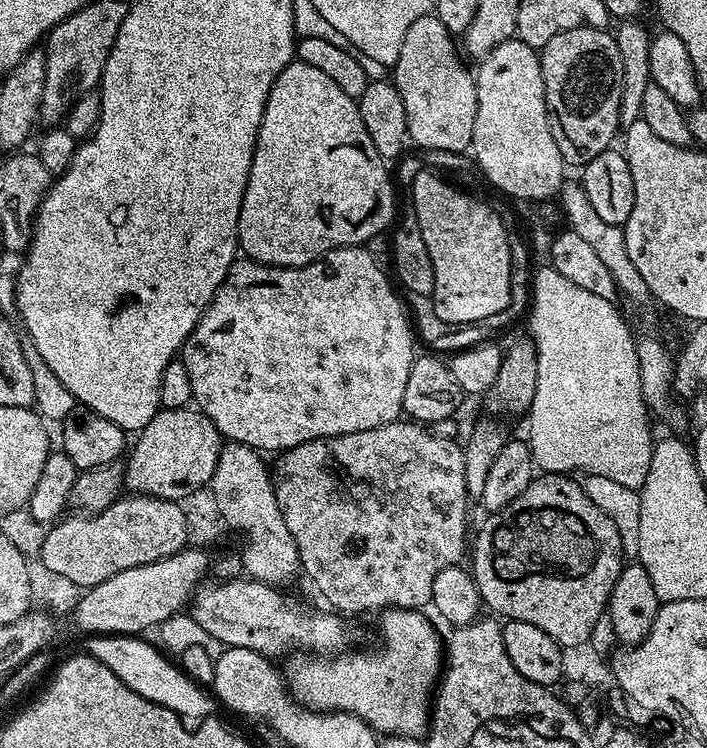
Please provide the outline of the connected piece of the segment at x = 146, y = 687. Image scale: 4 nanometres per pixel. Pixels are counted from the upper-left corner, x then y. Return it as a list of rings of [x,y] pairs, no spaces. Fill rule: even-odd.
[[[92,634],[87,637],[87,655],[93,656],[106,670],[114,670],[134,694],[142,694],[150,702],[170,710],[181,721],[199,722],[209,719],[218,708],[217,701],[196,681],[182,671],[179,663],[172,664],[167,655],[155,643],[147,644],[144,638],[136,634]],[[206,692],[206,693],[204,693]],[[208,696],[209,697],[208,697]]]

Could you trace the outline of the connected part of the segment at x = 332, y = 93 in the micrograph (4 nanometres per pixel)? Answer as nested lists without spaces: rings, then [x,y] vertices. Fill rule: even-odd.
[[[293,59],[291,64],[284,67],[282,74],[278,74],[266,98],[262,122],[256,135],[250,178],[246,182],[246,190],[242,198],[242,210],[238,214],[236,239],[239,251],[247,259],[256,260],[259,264],[269,264],[271,268],[301,268],[314,260],[321,259],[331,248],[367,245],[369,243],[367,240],[374,239],[379,232],[387,233],[397,215],[396,196],[392,193],[392,180],[388,177],[388,168],[389,165],[380,157],[378,150],[374,150],[374,142],[370,142],[370,134],[366,134],[366,126],[362,126],[360,106],[354,97],[346,94],[346,90],[341,90],[338,82],[322,74],[322,70],[317,70],[315,66],[306,66],[306,62]]]

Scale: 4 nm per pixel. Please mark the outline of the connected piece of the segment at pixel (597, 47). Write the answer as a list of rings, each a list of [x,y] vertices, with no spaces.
[[[575,28],[562,30],[562,34],[554,34],[550,42],[539,49],[542,66],[542,82],[550,130],[554,134],[554,142],[558,142],[558,150],[562,154],[565,165],[583,166],[589,164],[598,154],[609,151],[613,147],[612,139],[617,139],[621,131],[620,107],[622,106],[622,57],[618,55],[615,35],[603,28]]]

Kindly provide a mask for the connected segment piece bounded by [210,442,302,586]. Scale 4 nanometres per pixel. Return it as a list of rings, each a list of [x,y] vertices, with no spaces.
[[[225,443],[218,454],[218,464],[214,466],[210,489],[218,502],[218,512],[223,523],[244,535],[244,552],[239,553],[240,565],[244,567],[244,576],[273,586],[284,586],[302,572],[298,546],[294,542],[290,530],[286,530],[286,518],[282,518],[282,510],[278,510],[276,488],[270,468],[263,464],[261,453],[245,444]]]

